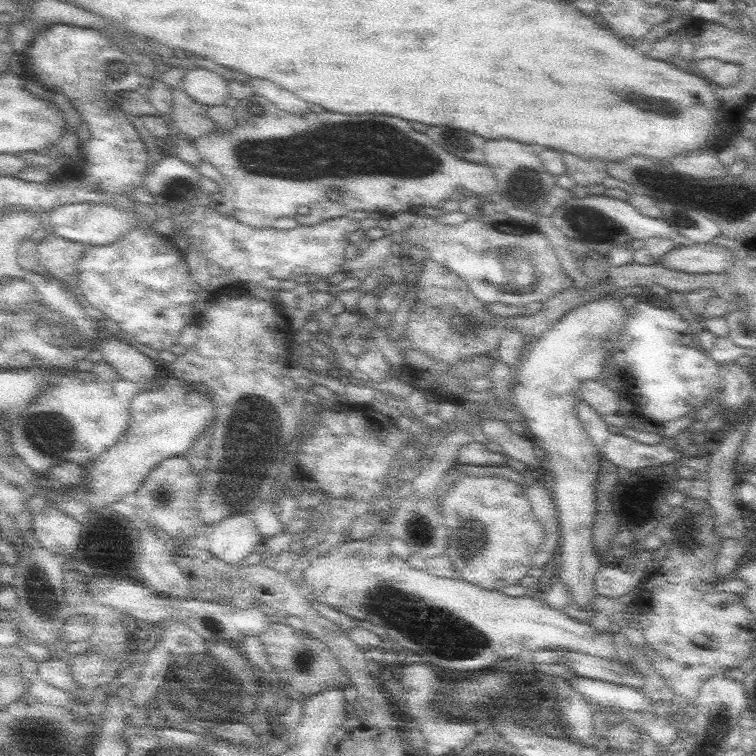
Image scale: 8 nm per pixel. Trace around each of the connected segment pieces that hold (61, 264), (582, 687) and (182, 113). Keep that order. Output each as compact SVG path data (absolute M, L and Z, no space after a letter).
M50 231L41 241L37 242L37 255L40 266L44 266L52 277L58 278L60 282L66 282L70 286L74 292L74 298L86 310L86 314L97 322L103 322L108 317L88 303L81 292L78 278L76 278L78 263L87 248L90 247L89 244L74 242L74 240L62 238L62 236L58 238L58 235Z
M575 677L567 680L582 696L596 707L612 706L613 708L625 708L634 712L653 711L658 703L644 695L642 690L604 682L603 680L592 680L591 678Z
M182 86L170 88L173 109L169 121L193 141L211 133L217 124L207 115L205 104L192 100Z

